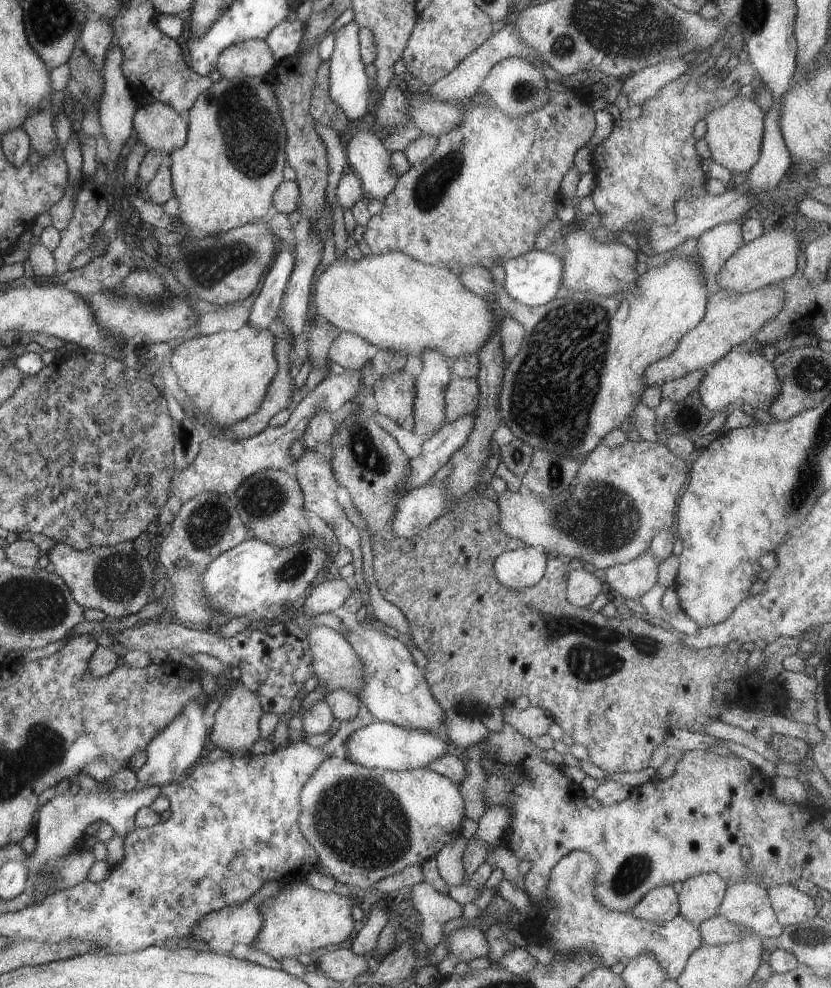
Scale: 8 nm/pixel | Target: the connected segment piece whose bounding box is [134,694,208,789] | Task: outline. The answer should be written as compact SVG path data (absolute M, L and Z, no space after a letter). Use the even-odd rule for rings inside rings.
M203 694L199 701L189 701L185 708L149 741L144 750L146 760L139 770L134 772L137 779L137 789L150 786L162 787L175 781L179 776L190 770L192 764L197 760L197 756L201 754L205 734L207 734L207 729L201 719L207 698Z

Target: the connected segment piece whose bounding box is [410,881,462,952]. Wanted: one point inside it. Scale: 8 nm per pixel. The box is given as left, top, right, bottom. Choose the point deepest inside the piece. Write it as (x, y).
(435, 908)

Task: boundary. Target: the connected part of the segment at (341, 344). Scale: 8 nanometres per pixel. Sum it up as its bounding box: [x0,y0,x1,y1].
[327,331,368,371]

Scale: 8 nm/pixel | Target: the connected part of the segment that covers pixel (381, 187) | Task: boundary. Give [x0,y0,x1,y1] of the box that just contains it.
[344,132,398,201]

